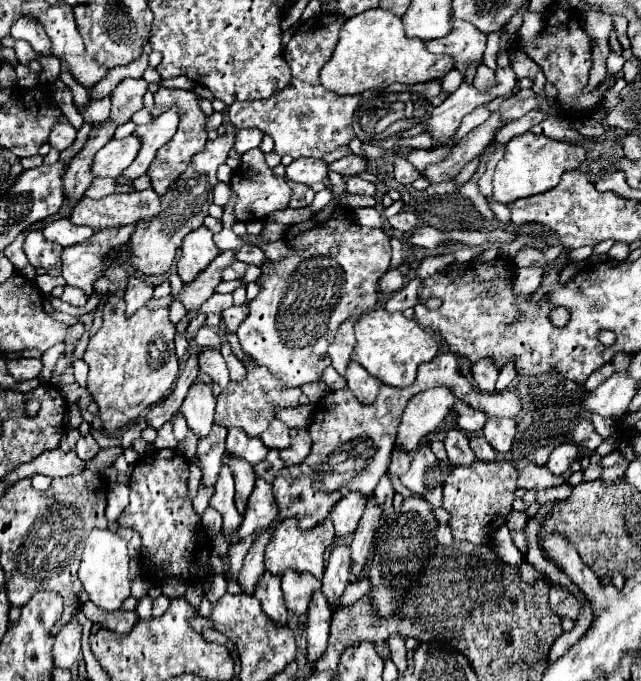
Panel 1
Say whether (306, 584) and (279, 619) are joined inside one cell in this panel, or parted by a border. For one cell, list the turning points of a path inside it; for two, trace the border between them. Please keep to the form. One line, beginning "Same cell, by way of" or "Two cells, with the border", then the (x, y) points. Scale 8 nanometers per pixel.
Two cells, with the border (281, 578), (281, 588), (283, 591), (285, 604), (288, 608), (289, 614)

